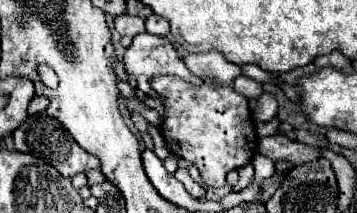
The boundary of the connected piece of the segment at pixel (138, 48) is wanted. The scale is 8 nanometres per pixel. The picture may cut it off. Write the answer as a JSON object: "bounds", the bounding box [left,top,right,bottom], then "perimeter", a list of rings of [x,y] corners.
{"bounds":[125,33,201,103],"perimeter":[[[141,33],[133,39],[131,47],[125,53],[125,69],[129,75],[135,77],[137,89],[147,93],[149,97],[157,97],[163,103],[163,99],[149,87],[149,77],[153,75],[179,76],[193,85],[201,85],[201,77],[193,75],[187,69],[177,51],[169,41],[157,35]]]}

